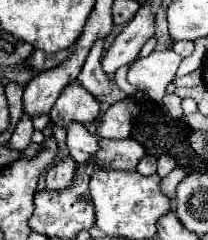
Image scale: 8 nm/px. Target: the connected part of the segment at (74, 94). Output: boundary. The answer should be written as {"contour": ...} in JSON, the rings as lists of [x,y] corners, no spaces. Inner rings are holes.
{"contour":[[[71,83],[61,91],[59,99],[51,107],[49,117],[53,125],[67,129],[67,125],[71,123],[81,123],[81,125],[93,123],[99,117],[99,111],[101,111],[99,101],[81,85]]]}

